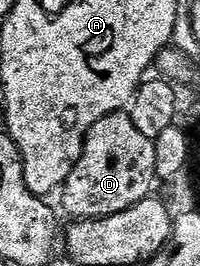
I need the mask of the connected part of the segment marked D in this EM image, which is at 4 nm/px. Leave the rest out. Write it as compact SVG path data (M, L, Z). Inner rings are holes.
M116 111L91 125L91 129L85 138L83 153L71 169L71 177L67 177L65 186L59 192L61 203L65 211L74 220L78 219L102 219L104 215L123 213L123 209L131 209L139 201L150 198L154 194L153 183L158 182L155 169L155 145L153 140L143 137L139 129L135 129L135 121L125 111Z

